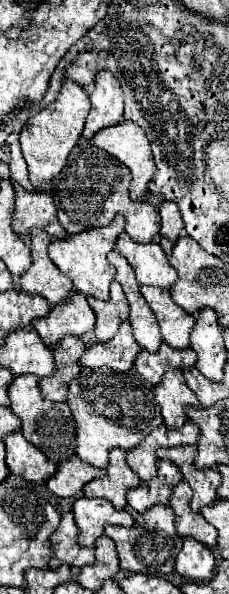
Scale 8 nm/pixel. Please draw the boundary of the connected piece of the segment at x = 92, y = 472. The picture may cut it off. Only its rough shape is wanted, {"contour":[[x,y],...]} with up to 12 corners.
{"contour":[[80,457],[60,461],[46,485],[58,497],[76,497],[104,475]]}

